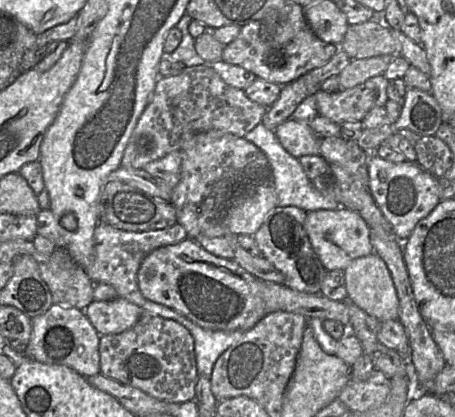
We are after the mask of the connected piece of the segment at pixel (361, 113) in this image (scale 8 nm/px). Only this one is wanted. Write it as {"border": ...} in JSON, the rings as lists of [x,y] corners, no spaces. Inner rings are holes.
{"border":[[[377,75],[350,89],[336,92],[318,90],[316,99],[318,115],[328,118],[336,124],[346,121],[362,121],[375,107],[384,107],[389,80]]]}

